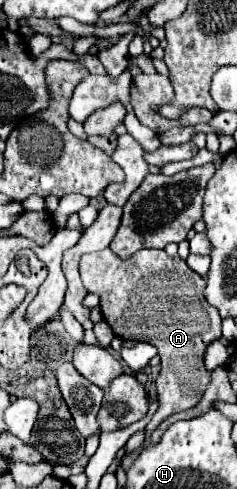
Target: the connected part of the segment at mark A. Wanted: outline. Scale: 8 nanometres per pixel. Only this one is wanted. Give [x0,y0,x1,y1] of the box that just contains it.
[79,249,221,447]

